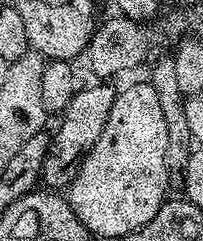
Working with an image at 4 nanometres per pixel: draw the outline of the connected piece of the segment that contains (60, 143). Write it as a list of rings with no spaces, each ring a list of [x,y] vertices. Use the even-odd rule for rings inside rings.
[[[107,81],[92,82],[92,87],[76,90],[73,101],[69,101],[69,105],[61,112],[63,119],[59,123],[59,128],[53,131],[51,135],[51,144],[47,150],[47,156],[43,162],[42,182],[51,189],[67,189],[71,186],[73,172],[78,168],[79,162],[89,153],[89,149],[93,149],[93,145],[97,145],[97,141],[101,138],[101,133],[105,129],[105,121],[109,121],[109,109],[113,109],[113,101],[115,100],[116,88],[111,88],[112,84]]]

